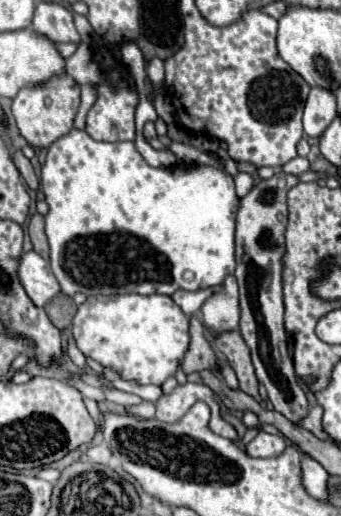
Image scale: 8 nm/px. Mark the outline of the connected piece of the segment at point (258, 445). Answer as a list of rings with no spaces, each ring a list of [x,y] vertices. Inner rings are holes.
[[[259,432],[249,444],[247,444],[247,454],[253,458],[273,458],[283,454],[287,448],[287,442],[283,436],[273,436],[267,432]]]

